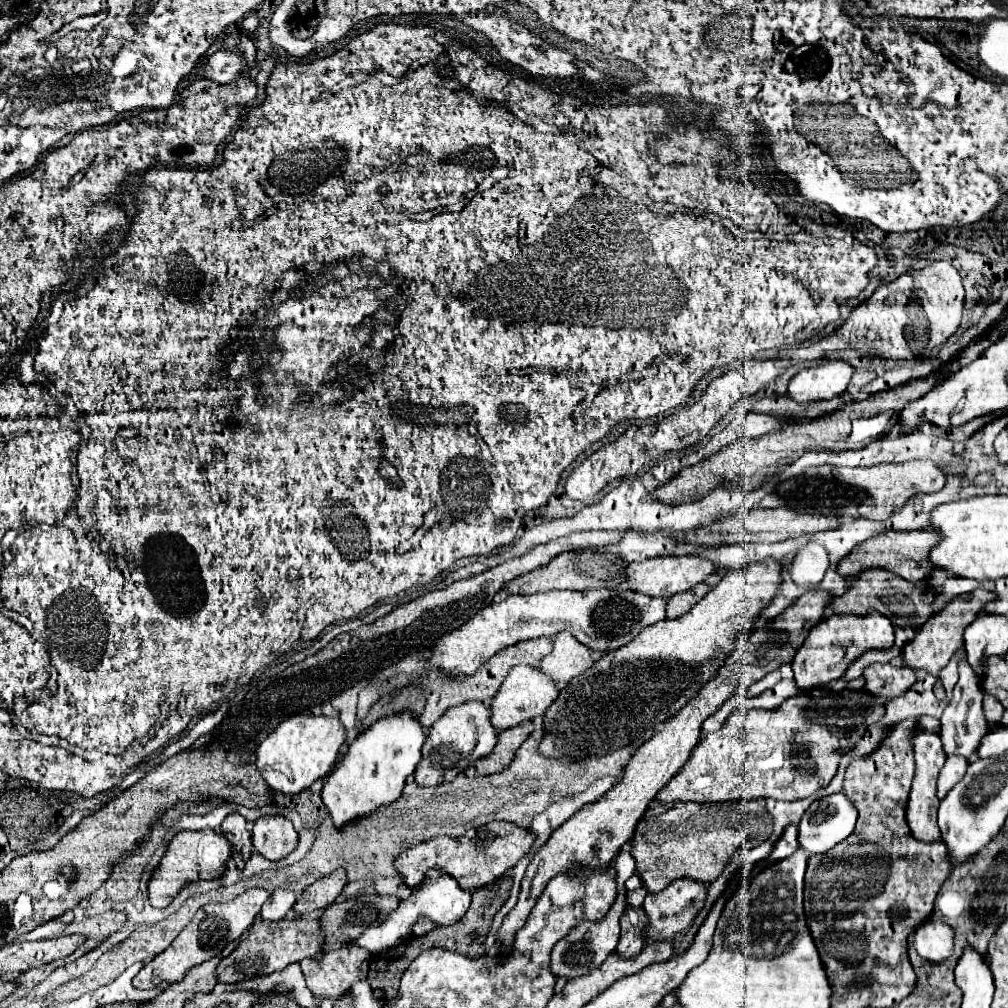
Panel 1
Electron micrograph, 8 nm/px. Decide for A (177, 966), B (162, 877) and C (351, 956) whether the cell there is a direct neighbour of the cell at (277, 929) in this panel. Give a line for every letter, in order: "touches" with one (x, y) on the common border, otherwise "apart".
A: touches (245, 933)
B: apart
C: touches (313, 957)

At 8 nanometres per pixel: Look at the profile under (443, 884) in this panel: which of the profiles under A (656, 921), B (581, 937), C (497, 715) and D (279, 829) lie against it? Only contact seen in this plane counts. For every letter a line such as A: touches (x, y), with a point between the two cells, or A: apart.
A: apart
B: apart
C: apart
D: apart

